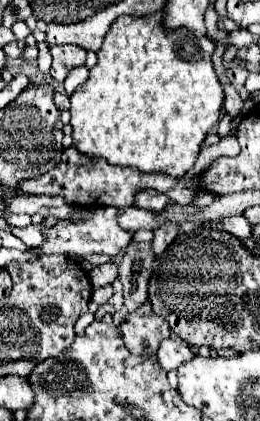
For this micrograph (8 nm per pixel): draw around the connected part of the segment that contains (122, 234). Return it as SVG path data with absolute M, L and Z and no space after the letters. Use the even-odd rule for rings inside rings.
M96 208L94 216L90 220L72 224L72 222L58 222L52 228L46 228L44 242L36 248L28 248L28 252L38 252L38 256L50 256L50 254L64 254L64 256L86 256L86 254L106 254L110 258L118 256L130 242L130 232L122 230L116 220L118 210L108 208Z

